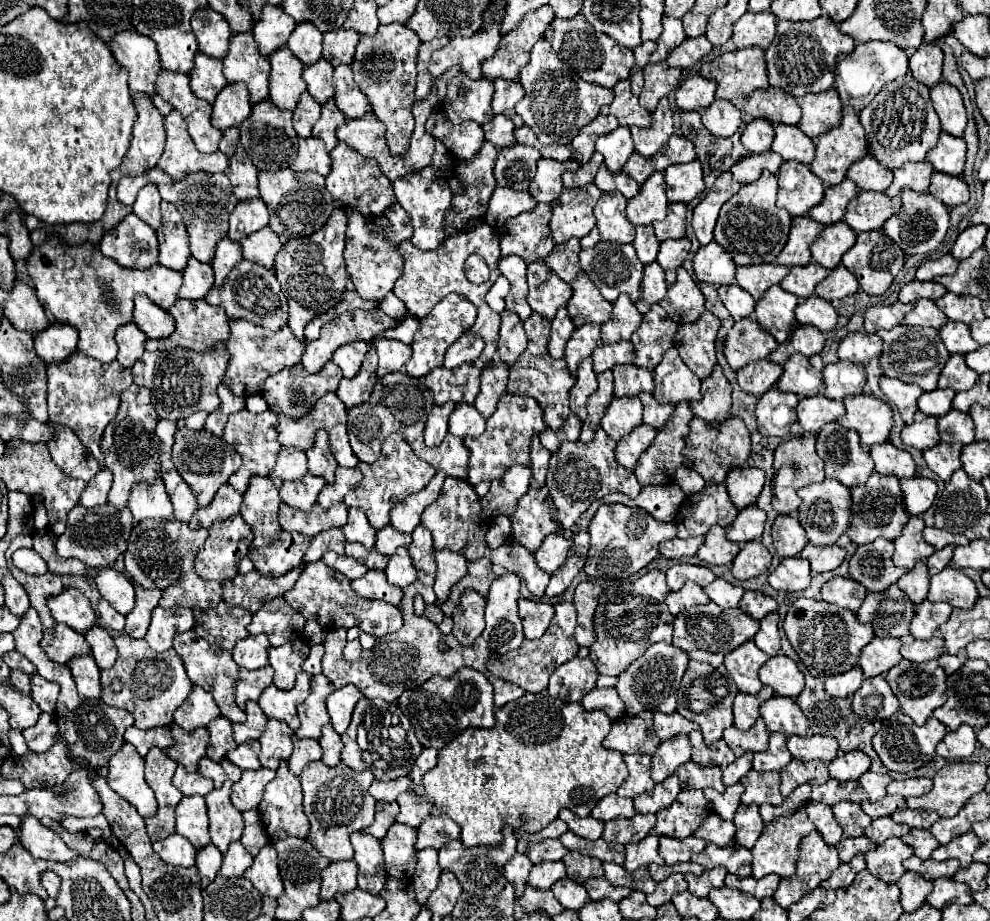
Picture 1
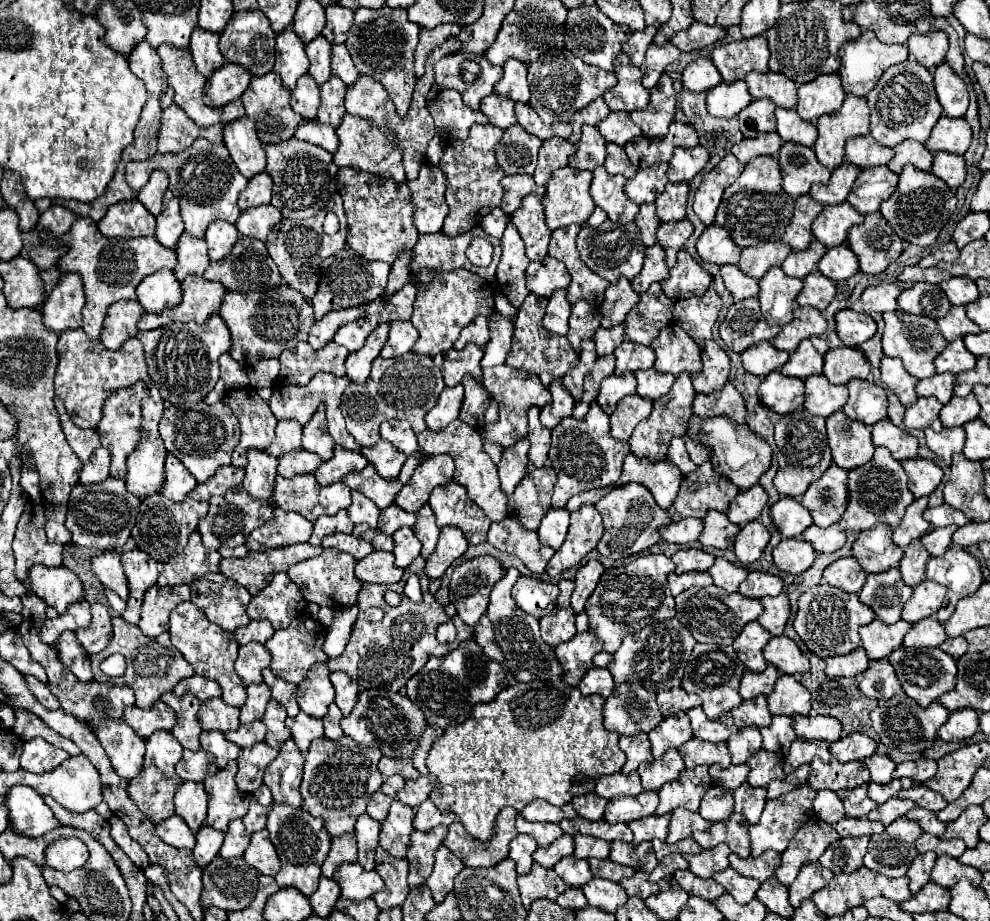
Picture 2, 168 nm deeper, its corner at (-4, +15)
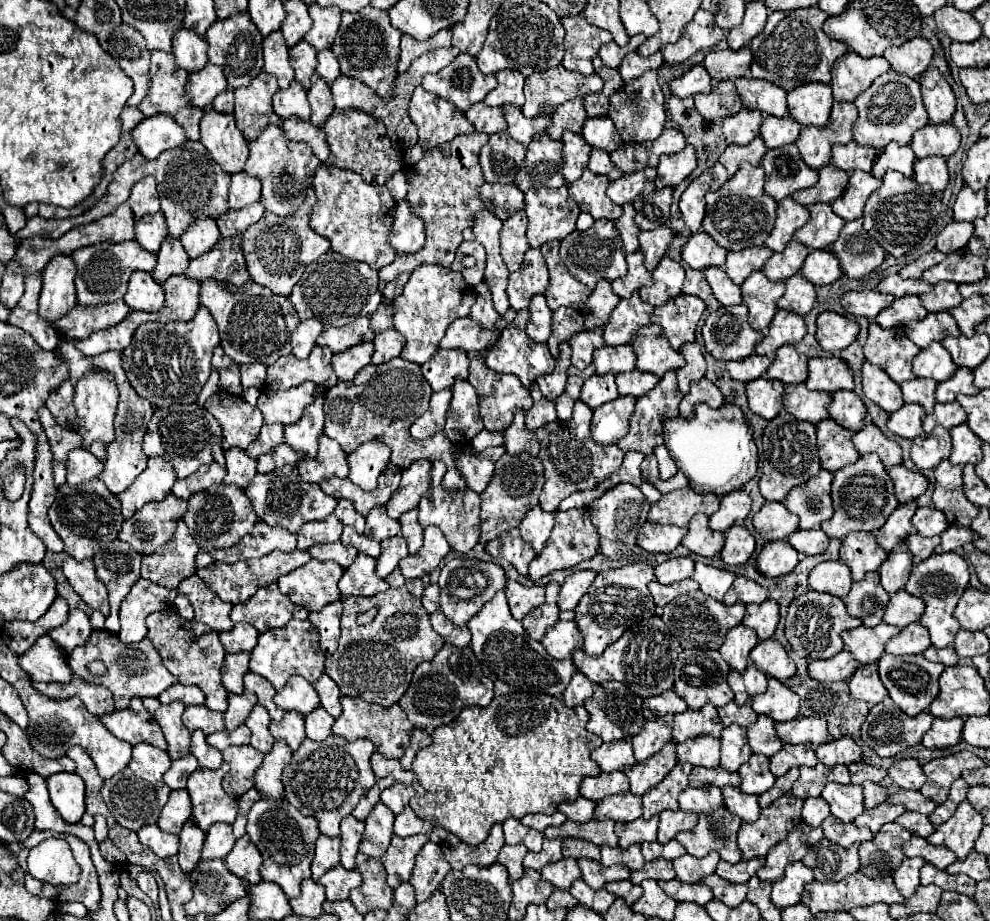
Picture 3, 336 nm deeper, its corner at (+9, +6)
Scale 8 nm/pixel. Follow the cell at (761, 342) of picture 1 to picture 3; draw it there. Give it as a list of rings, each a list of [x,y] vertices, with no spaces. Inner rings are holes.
[[[747,305],[719,307],[709,313],[703,325],[705,349],[715,359],[737,361],[755,351],[755,345],[763,339],[761,331],[755,331],[747,323]]]

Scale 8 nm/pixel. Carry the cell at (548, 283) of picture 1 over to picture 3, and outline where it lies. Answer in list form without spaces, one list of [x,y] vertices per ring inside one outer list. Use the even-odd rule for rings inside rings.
[[[529,249],[525,253],[525,261],[517,273],[509,275],[509,303],[513,309],[529,307],[533,295],[545,293],[549,285],[547,265],[541,257],[539,249]]]

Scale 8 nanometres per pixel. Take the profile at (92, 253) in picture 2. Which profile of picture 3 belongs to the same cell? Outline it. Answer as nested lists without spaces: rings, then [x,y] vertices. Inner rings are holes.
[[[137,241],[127,243],[97,243],[89,247],[79,247],[71,253],[71,259],[77,265],[77,303],[83,307],[113,303],[123,299],[127,283],[133,271],[153,271],[157,265],[157,255],[145,251]]]

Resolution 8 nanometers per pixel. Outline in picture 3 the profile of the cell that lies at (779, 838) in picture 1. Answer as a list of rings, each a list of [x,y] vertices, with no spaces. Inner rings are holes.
[[[785,793],[769,807],[761,809],[755,823],[743,823],[739,829],[739,851],[743,859],[765,857],[773,845],[783,841],[801,821],[803,801],[793,793]]]

